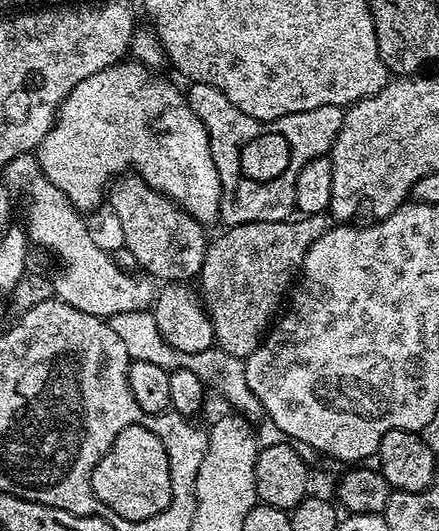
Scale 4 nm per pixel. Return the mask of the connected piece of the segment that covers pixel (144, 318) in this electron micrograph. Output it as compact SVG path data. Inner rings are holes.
M149 310L117 313L108 317L107 322L111 326L111 330L115 330L115 335L122 340L123 346L127 346L130 361L151 362L154 366L163 366L163 370L167 370L169 373L177 368L195 370L195 374L204 382L217 380L222 394L225 395L226 402L231 406L229 408L238 416L242 416L249 424L257 426L260 420L264 421L266 419L265 407L259 402L259 398L255 398L251 386L247 386L245 361L242 357L229 356L216 347L203 350L199 354L187 354L175 350L167 341L158 337L155 318L152 311Z

